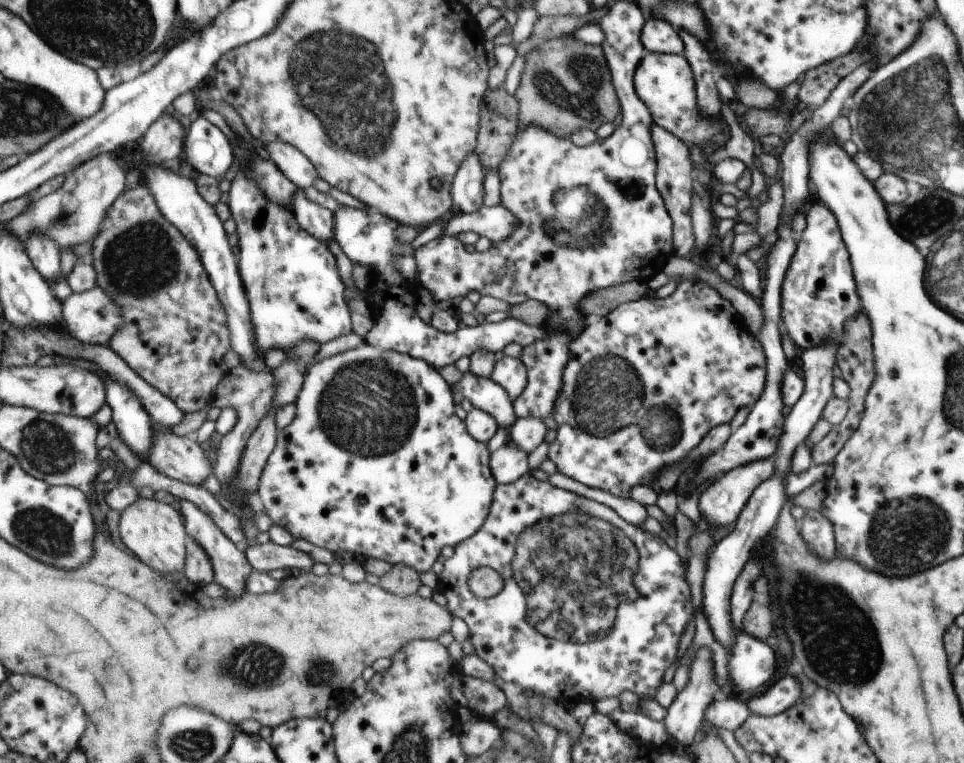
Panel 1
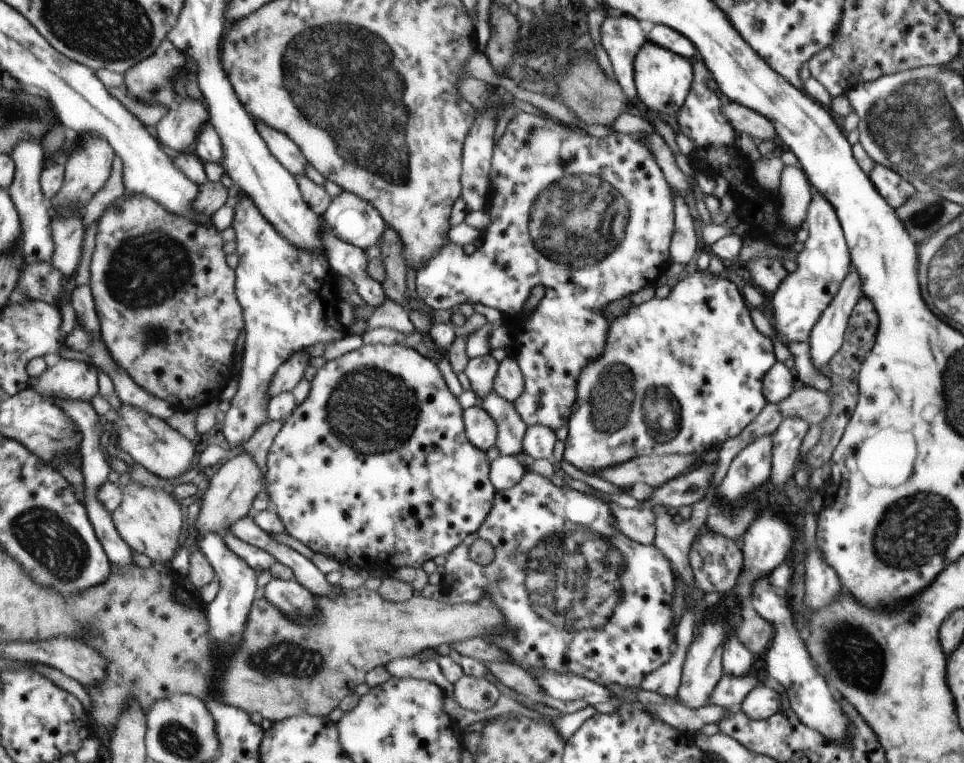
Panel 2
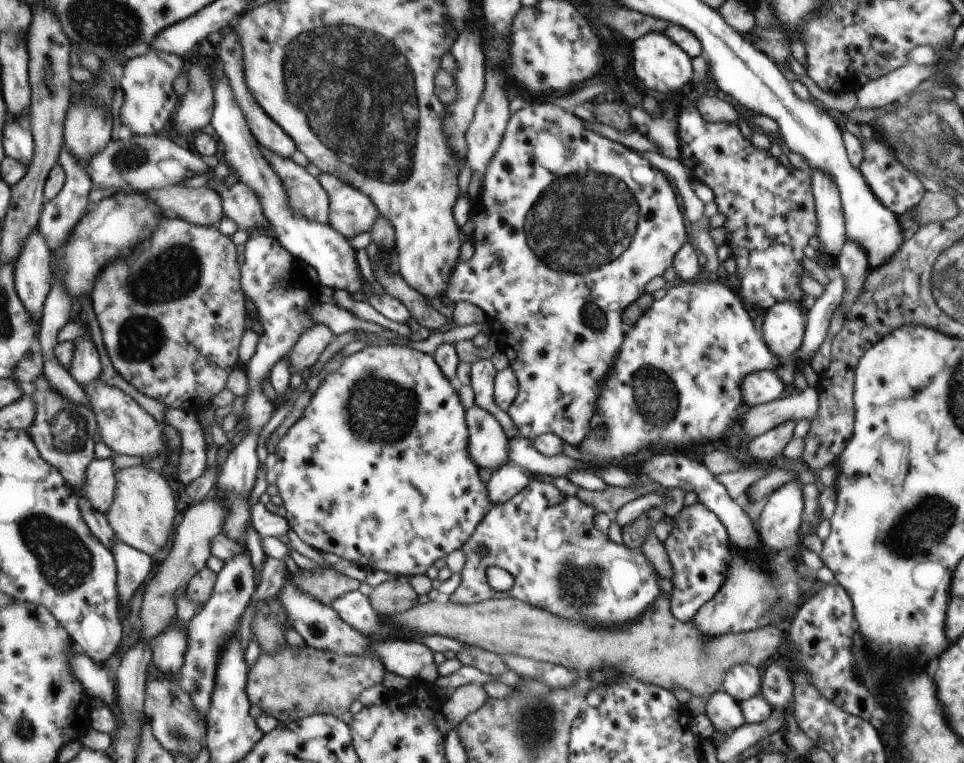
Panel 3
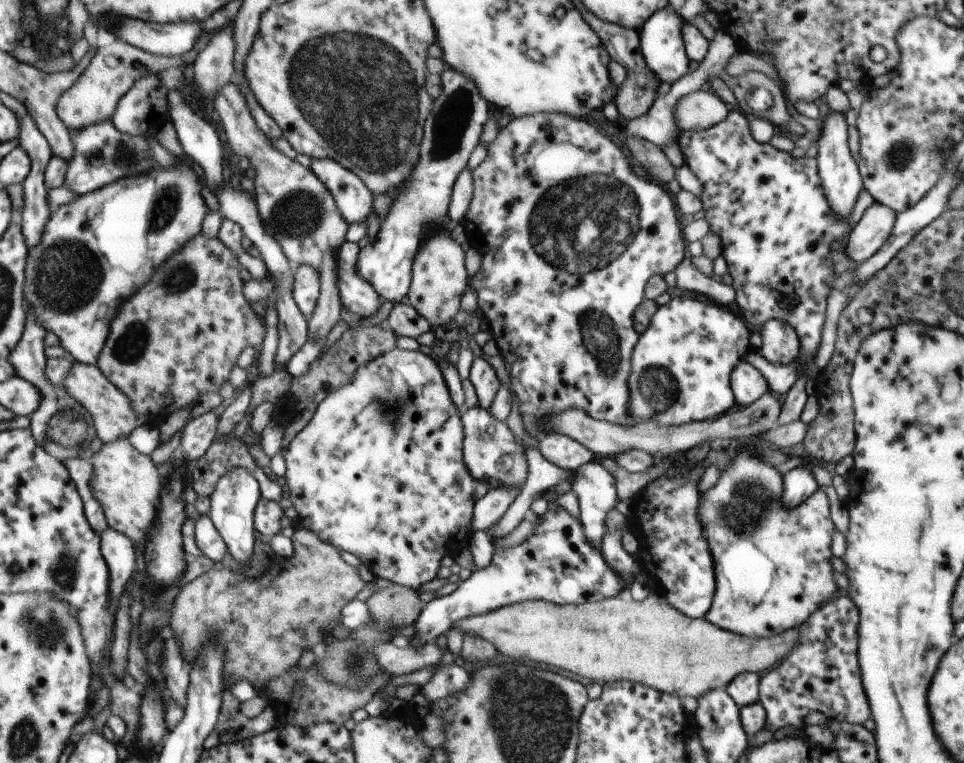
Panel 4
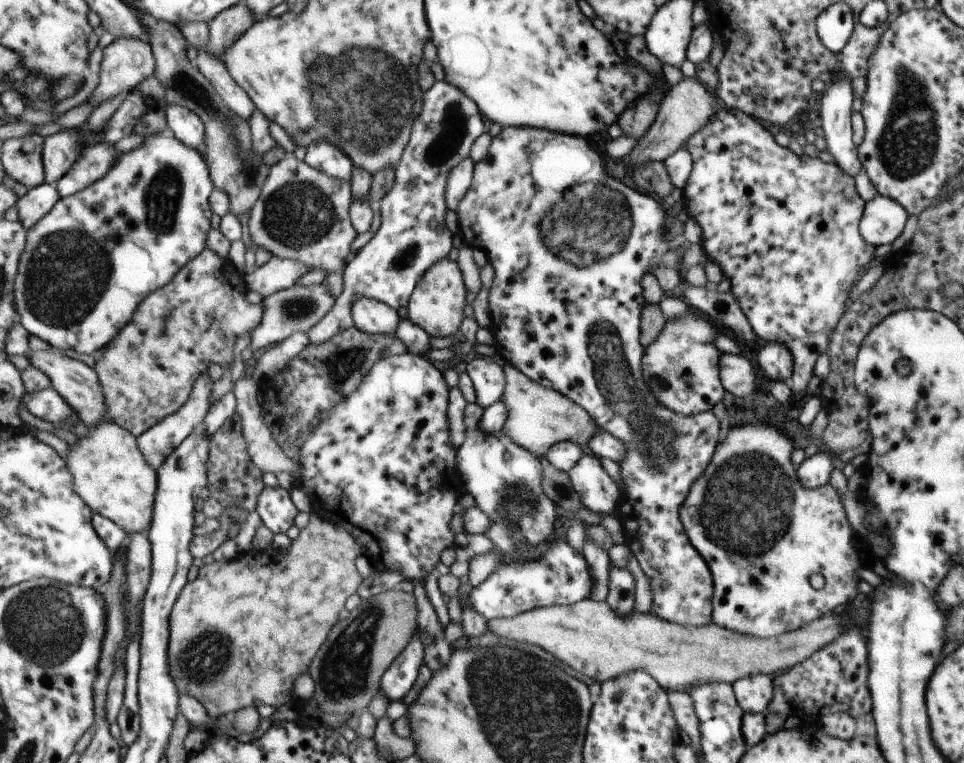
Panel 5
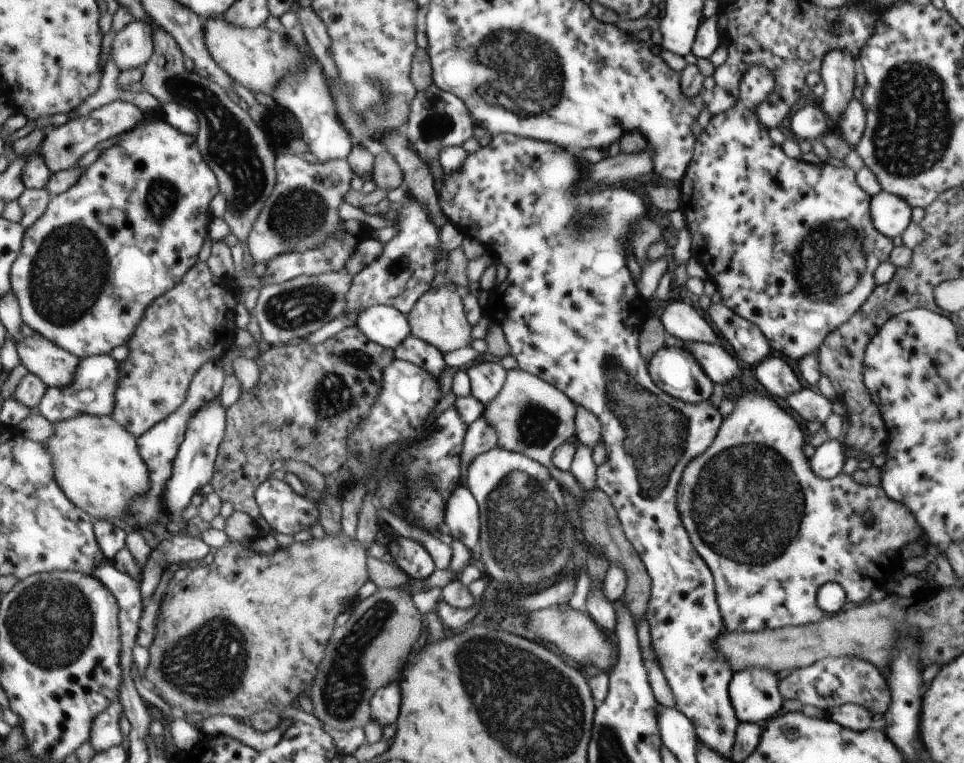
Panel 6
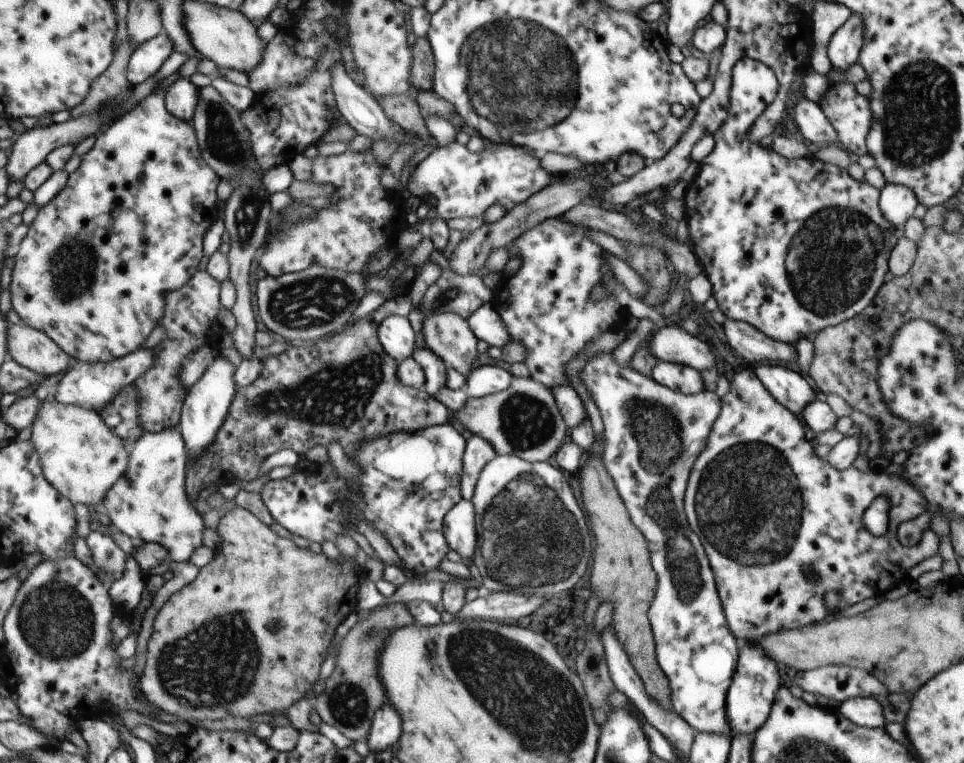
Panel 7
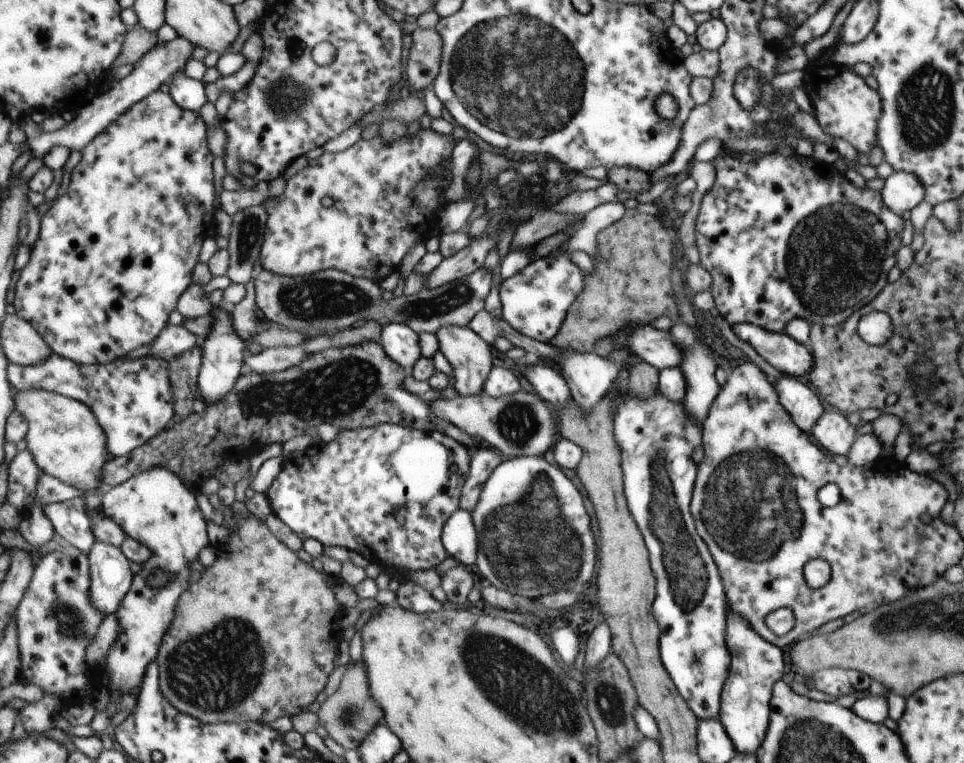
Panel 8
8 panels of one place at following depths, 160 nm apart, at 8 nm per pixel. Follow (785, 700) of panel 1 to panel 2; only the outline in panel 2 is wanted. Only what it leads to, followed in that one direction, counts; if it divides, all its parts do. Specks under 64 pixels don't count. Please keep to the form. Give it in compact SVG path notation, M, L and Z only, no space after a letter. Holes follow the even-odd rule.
M763 685L754 686L740 702L739 710L743 711L751 720L769 718L778 711L779 696L777 692Z

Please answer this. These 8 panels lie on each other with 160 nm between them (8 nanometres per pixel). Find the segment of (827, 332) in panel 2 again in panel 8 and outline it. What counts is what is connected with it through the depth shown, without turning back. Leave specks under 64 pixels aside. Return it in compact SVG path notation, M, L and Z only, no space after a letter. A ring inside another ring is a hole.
M893 171L884 179L880 191L881 200L893 214L905 214L905 211L916 211L917 205L924 198L923 185L915 175L903 171Z

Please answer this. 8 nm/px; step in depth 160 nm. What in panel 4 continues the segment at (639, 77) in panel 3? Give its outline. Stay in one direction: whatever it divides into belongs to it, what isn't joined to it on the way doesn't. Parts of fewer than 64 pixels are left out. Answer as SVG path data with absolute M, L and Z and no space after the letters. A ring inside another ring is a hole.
M661 9L655 12L638 31L638 39L642 56L646 65L658 78L659 82L673 83L687 72L685 44L682 40L681 18L671 9Z

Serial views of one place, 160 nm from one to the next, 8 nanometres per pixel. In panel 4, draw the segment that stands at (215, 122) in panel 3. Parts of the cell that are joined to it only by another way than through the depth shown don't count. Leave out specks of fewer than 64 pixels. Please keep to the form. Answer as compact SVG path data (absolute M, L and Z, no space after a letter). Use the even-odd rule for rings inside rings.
M345 241L340 248L340 295L344 308L357 319L369 318L379 308L379 296L375 289L357 276L355 264L359 254L357 243Z

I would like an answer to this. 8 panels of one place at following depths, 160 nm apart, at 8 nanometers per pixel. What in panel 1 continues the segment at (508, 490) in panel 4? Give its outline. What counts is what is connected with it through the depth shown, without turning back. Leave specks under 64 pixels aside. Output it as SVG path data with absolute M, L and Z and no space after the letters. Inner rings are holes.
M507 441L489 458L496 484L510 484L529 473L528 454Z

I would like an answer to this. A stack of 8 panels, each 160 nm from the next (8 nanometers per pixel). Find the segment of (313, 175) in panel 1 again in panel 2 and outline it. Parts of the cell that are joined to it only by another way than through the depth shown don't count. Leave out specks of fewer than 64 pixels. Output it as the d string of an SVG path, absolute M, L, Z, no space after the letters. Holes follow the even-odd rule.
M258 120L257 127L272 153L292 172L292 176L304 175L309 162L299 145L287 133L269 126L264 120Z

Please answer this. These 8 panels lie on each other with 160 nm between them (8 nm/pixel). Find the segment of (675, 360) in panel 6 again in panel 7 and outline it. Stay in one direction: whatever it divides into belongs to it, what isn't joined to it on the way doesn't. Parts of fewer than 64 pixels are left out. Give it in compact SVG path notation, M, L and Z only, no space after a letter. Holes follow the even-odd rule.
M658 361L651 368L651 379L671 391L693 395L704 391L700 372L681 364Z

